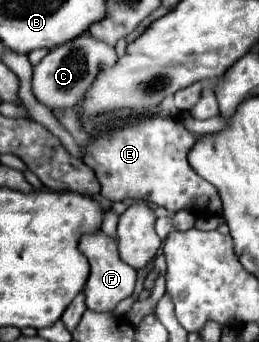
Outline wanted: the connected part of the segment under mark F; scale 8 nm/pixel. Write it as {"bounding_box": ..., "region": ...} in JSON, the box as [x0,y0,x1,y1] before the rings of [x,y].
{"bounding_box":[80,230,136,312],"region":[[[102,230],[90,236],[82,236],[80,240],[80,250],[90,262],[90,276],[84,286],[84,296],[86,296],[86,306],[92,312],[112,312],[116,304],[134,292],[136,284],[136,270],[130,268],[120,256],[118,256],[118,244],[108,238]]]}

